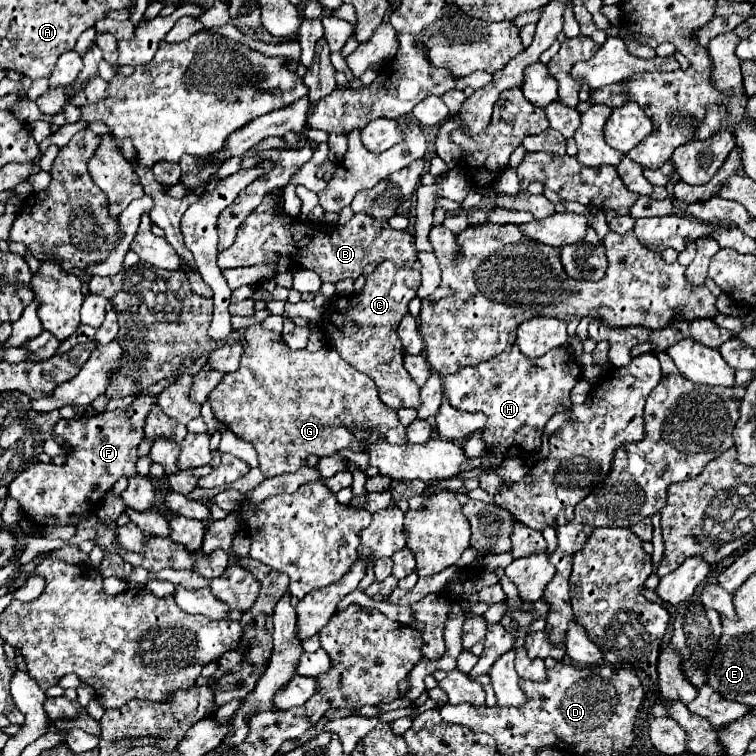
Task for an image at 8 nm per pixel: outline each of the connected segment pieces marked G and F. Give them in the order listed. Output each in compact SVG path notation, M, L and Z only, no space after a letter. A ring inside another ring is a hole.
M252 324L246 330L248 348L242 354L240 368L236 372L228 372L220 384L210 392L210 406L214 414L222 420L222 424L232 430L238 438L250 442L260 456L260 470L266 478L296 472L306 464L310 454L330 456L340 450L362 452L364 444L356 436L352 436L350 428L370 432L370 440L384 438L390 444L406 444L406 428L398 422L398 416L392 408L386 408L378 396L378 388L366 374L354 370L348 362L340 358L340 354L326 346L320 352L308 350L288 350L282 336L278 332L262 330L260 324Z
M138 396L134 400L134 406L126 410L104 412L80 420L58 420L54 432L58 436L64 436L64 440L70 444L66 462L62 466L34 464L20 476L16 476L8 486L8 494L20 502L26 520L42 528L70 526L74 516L78 518L92 512L96 500L102 500L120 476L129 478L137 475L136 450L144 438L144 420L154 402L156 396Z

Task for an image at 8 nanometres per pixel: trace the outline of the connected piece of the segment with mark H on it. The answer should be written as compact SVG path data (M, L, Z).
M510 346L504 352L500 352L496 358L482 362L478 366L466 366L460 368L456 374L450 374L444 378L444 396L448 402L466 412L484 412L488 416L486 428L482 430L482 436L486 440L486 454L482 456L482 466L496 466L494 456L498 460L504 460L506 456L516 456L520 450L534 452L540 448L540 436L544 432L546 422L556 414L570 406L570 390L576 386L580 378L580 366L576 358L566 348L554 348L546 352L540 358L528 358L518 350L518 346Z

